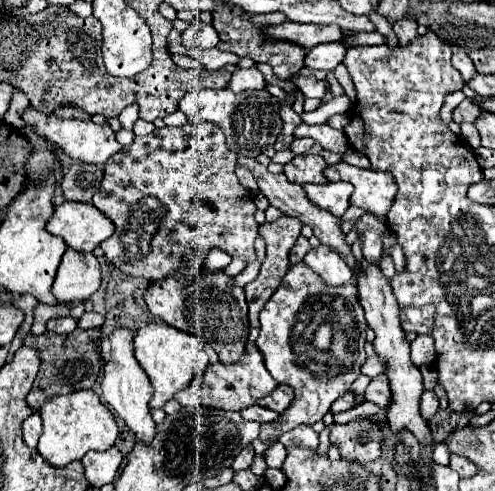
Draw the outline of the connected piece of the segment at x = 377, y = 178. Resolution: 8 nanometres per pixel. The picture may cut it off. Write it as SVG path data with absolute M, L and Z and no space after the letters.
M338 162L324 170L328 182L350 182L354 186L354 194L350 198L352 206L360 206L366 212L376 216L384 216L390 208L390 202L396 194L396 182L390 172L362 170L350 166L346 162Z

